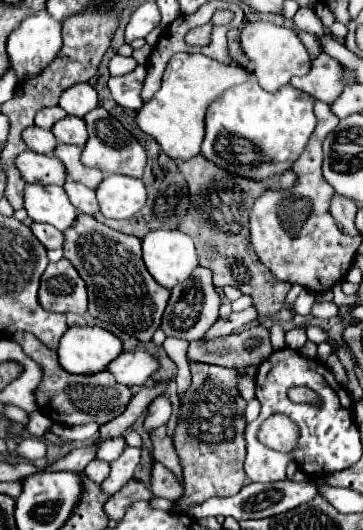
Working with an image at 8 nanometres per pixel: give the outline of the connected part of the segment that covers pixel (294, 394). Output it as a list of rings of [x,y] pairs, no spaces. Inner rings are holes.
[[[291,388],[287,392],[287,396],[295,404],[301,404],[301,402],[305,402],[305,404],[319,404],[321,402],[321,398],[311,388]]]

